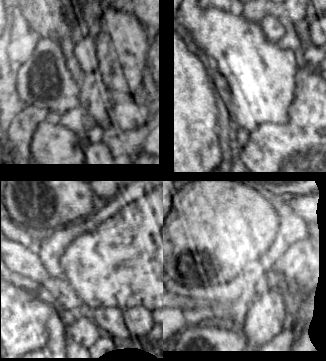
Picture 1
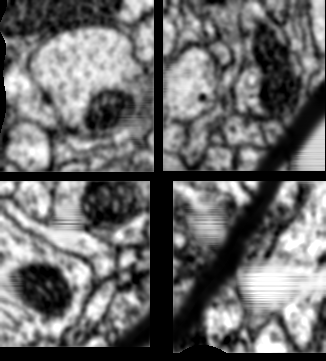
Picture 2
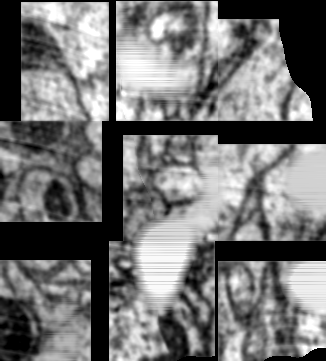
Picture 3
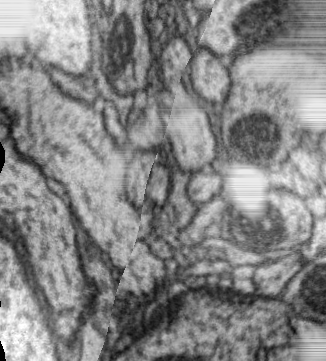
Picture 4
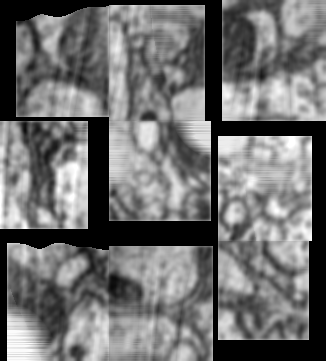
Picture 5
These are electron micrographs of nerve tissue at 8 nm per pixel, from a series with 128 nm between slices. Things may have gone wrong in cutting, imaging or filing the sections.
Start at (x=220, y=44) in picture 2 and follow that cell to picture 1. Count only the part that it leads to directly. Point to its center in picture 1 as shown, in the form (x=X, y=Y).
(x=85, y=53)

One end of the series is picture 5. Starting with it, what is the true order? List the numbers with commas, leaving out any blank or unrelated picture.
5, 1, 2, 4, 3

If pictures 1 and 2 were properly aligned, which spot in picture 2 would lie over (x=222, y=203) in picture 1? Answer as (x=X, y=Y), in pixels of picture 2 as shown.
(x=87, y=47)

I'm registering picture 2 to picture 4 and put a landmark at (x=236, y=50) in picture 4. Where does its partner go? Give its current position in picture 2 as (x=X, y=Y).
(x=120, y=28)

